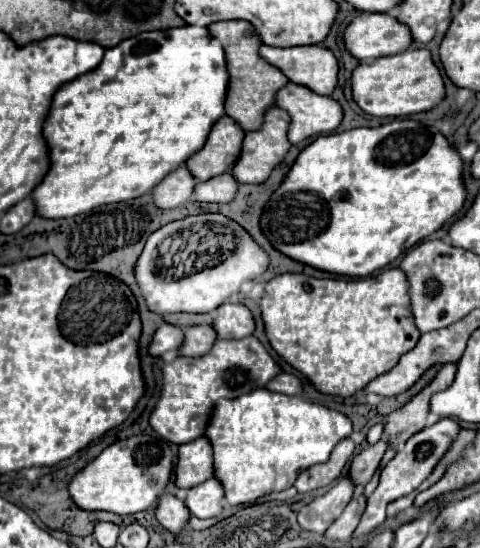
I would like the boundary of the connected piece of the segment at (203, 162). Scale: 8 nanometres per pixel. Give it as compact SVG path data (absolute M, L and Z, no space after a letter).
M224 116L212 128L206 146L194 154L186 166L200 180L210 180L218 174L232 170L232 162L236 162L236 154L240 154L240 142L244 140L244 130L232 122L232 118Z

